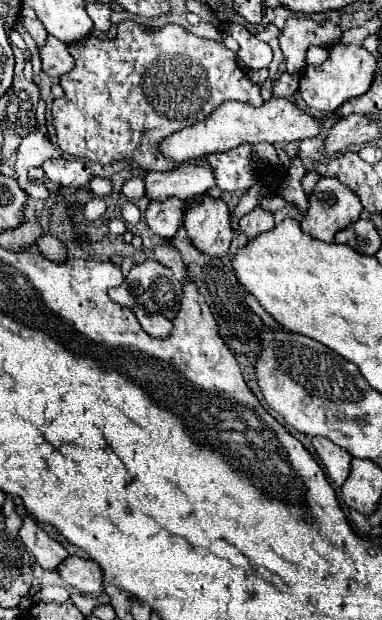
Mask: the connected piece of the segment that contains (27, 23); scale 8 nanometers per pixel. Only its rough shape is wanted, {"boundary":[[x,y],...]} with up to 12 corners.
{"boundary":[[23,18],[22,25],[28,29],[36,47],[46,43],[48,33],[38,18]]}

